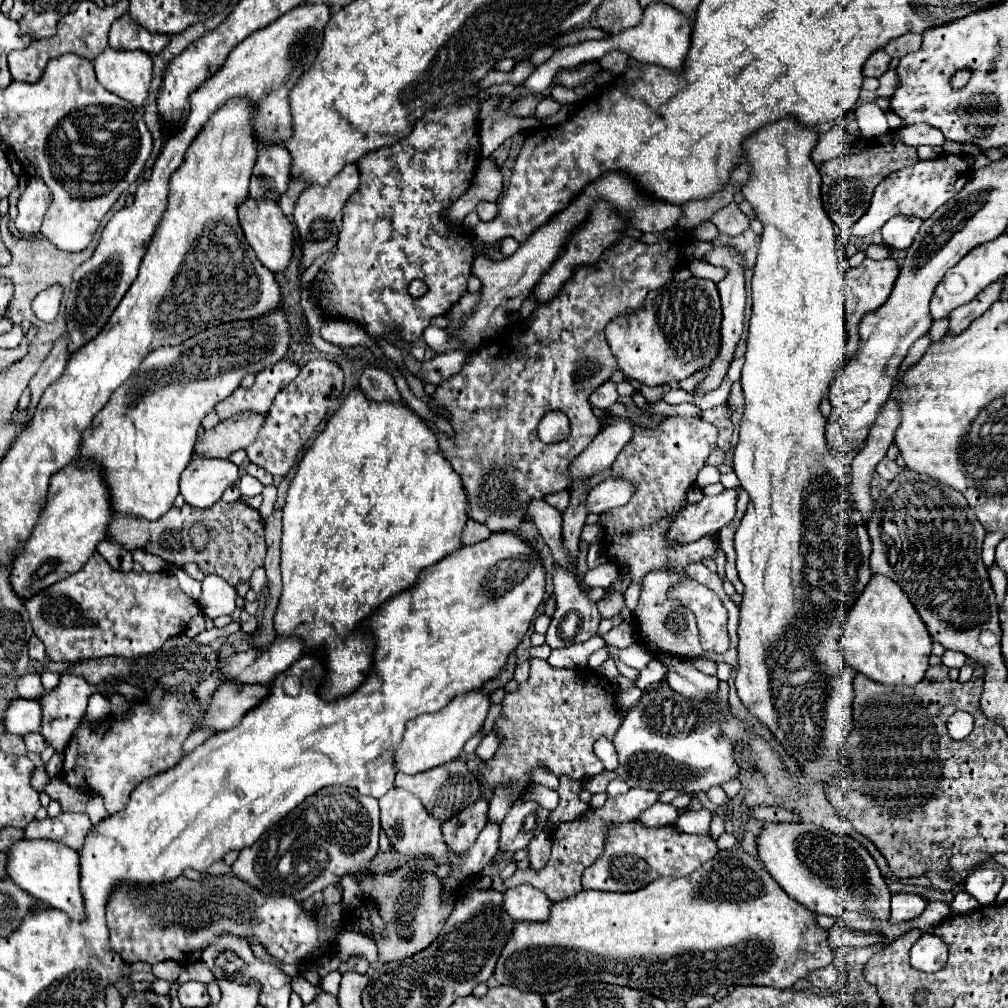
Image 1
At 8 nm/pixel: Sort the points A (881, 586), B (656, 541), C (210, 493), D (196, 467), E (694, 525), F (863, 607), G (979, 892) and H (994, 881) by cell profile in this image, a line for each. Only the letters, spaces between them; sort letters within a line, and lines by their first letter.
A F
B
C D
E
G H

